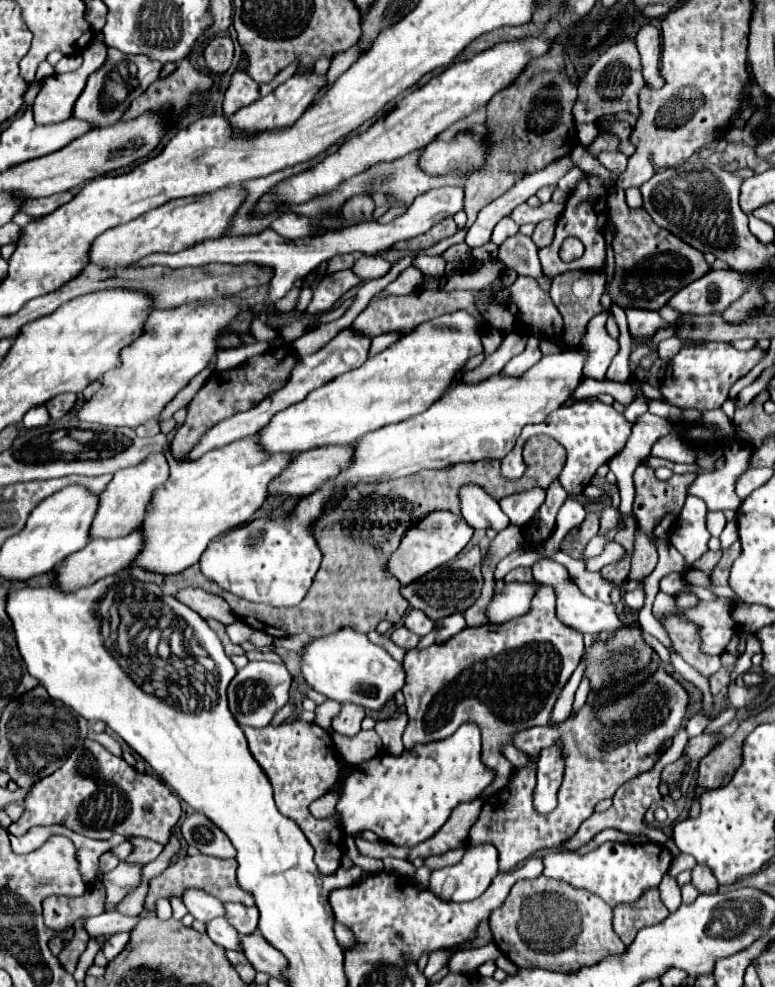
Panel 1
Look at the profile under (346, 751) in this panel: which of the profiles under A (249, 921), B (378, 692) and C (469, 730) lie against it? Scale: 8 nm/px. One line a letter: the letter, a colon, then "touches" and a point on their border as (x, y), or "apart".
A: apart
B: apart
C: touches (365, 761)

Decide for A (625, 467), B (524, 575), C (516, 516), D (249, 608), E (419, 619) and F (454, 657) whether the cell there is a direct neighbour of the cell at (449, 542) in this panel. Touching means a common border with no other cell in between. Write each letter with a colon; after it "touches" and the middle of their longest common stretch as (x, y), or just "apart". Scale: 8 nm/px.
A: apart
B: apart
C: apart
D: touches (403, 535)
E: apart
F: apart

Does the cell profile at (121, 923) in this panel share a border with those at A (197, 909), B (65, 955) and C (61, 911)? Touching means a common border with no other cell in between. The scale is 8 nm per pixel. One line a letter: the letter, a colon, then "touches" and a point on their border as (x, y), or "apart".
A: apart
B: touches (85, 929)
C: touches (93, 916)

